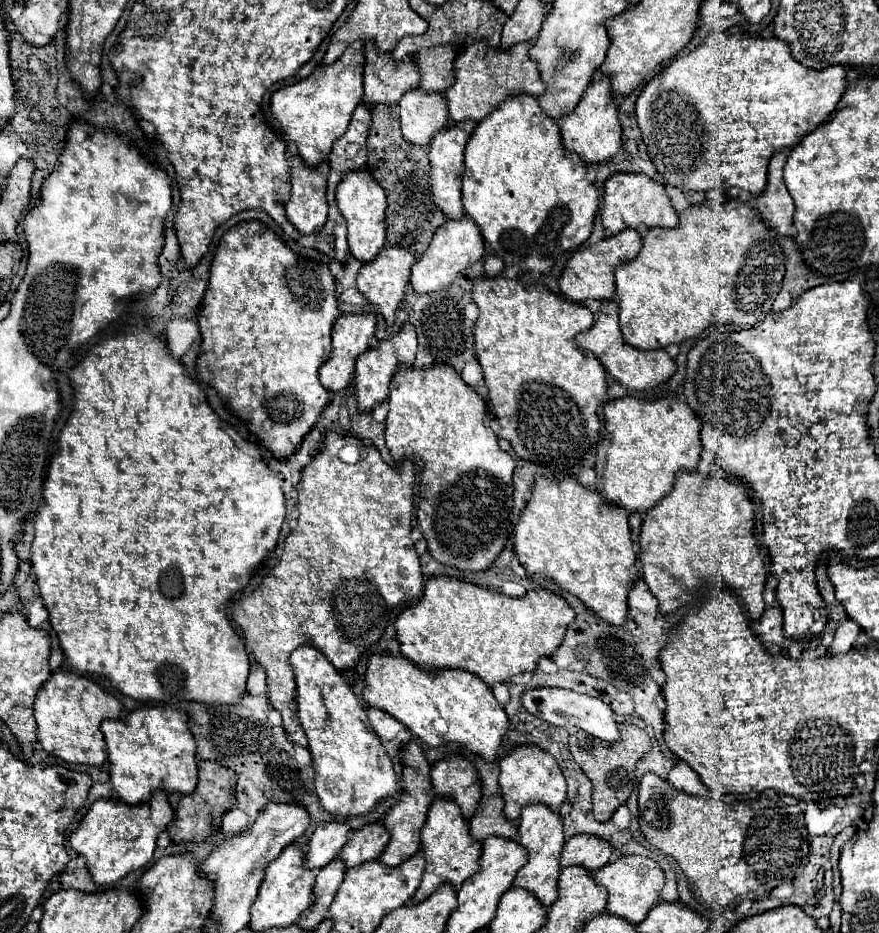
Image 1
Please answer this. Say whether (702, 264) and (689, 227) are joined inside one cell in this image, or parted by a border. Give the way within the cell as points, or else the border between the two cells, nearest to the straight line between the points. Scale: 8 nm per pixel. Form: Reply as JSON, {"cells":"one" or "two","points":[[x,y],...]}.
{"cells":"one","points":[[695,247]]}

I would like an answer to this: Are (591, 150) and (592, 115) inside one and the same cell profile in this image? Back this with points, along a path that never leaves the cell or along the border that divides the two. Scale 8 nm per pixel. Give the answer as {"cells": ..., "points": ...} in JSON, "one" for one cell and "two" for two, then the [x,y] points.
{"cells":"one","points":[[585,134]]}

